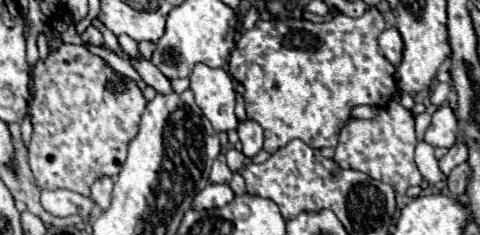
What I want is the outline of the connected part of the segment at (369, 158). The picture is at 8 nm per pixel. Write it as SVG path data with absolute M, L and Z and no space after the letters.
M391 101L389 105L381 107L377 117L373 121L365 119L351 119L341 131L339 131L339 143L335 147L333 161L341 169L355 169L361 171L377 181L389 183L397 193L405 195L405 191L411 185L419 185L421 173L415 167L413 151L417 145L415 127L413 127L413 115L409 109L405 109L401 103Z

